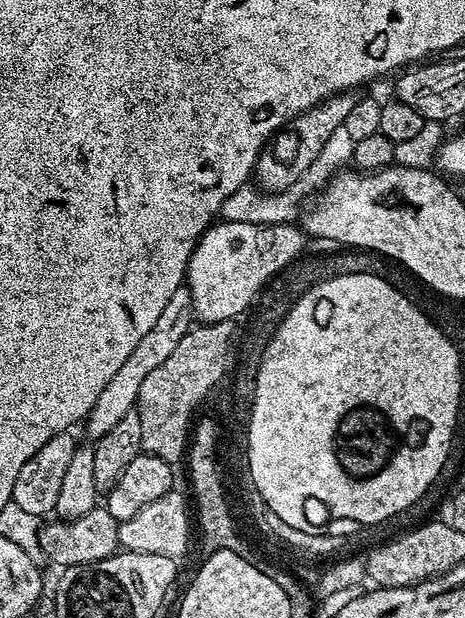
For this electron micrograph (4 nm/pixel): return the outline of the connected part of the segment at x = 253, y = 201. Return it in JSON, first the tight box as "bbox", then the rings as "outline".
{"bbox":[219,125,355,226],"outline":[[[344,125],[337,126],[335,130],[328,132],[325,138],[327,139],[319,153],[309,167],[304,168],[294,186],[288,188],[285,192],[269,193],[245,185],[226,199],[219,214],[220,218],[227,223],[257,224],[259,226],[294,222],[300,216],[301,199],[304,195],[311,190],[314,192],[320,186],[320,183],[327,182],[340,167],[346,166],[351,160],[355,142]]]}

